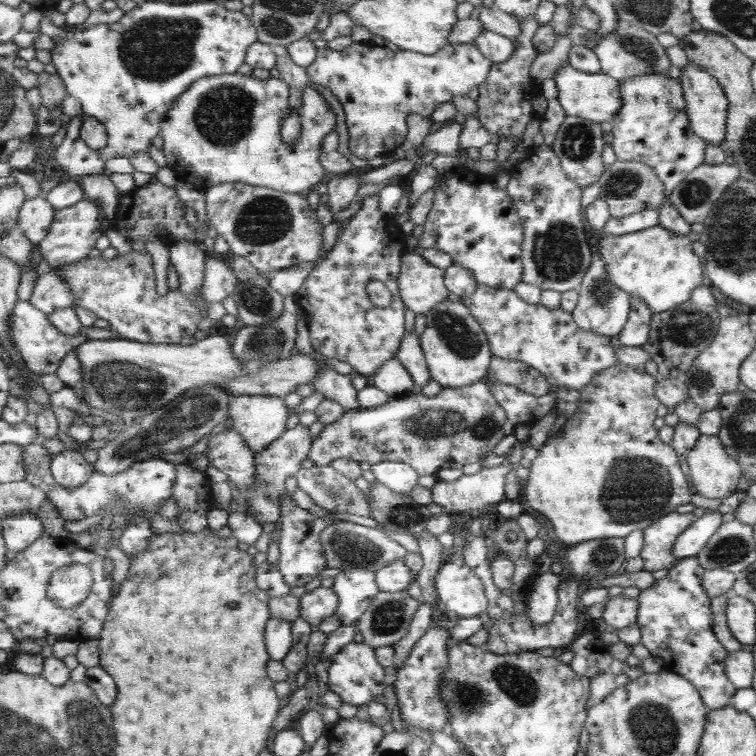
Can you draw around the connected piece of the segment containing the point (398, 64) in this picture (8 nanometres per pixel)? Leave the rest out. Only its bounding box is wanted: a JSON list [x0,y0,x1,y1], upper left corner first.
[308,42,493,161]

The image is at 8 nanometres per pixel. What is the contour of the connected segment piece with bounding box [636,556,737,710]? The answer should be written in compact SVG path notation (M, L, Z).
M694 556L676 561L664 578L638 594L636 624L641 632L641 643L650 654L658 658L664 669L690 681L711 710L730 705L737 688L726 677L724 660L729 650L712 631L714 613L710 609L711 598L702 587L704 571Z

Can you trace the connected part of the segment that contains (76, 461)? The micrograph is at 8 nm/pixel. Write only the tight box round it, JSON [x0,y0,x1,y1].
[52,449,97,490]

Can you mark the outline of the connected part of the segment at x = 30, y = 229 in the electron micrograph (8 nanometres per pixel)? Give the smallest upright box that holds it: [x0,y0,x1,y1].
[19,195,57,245]

